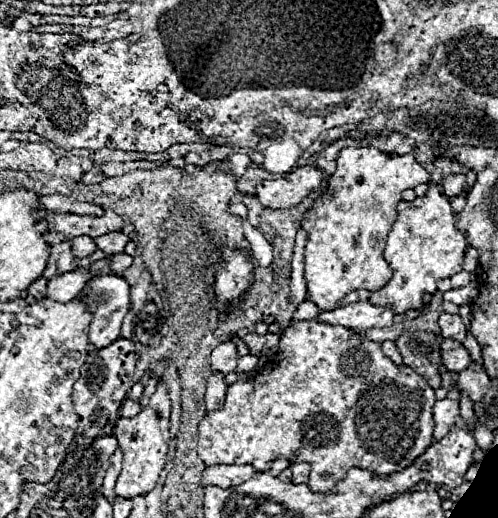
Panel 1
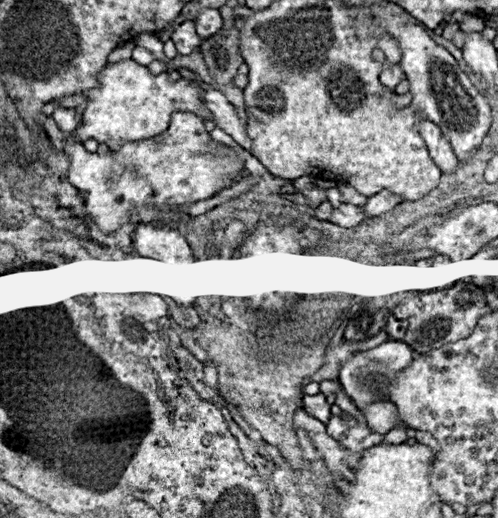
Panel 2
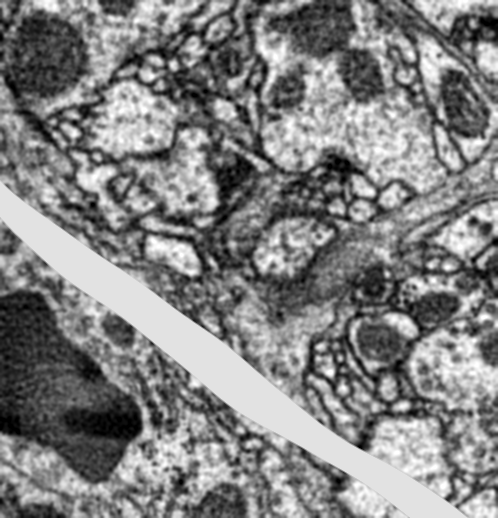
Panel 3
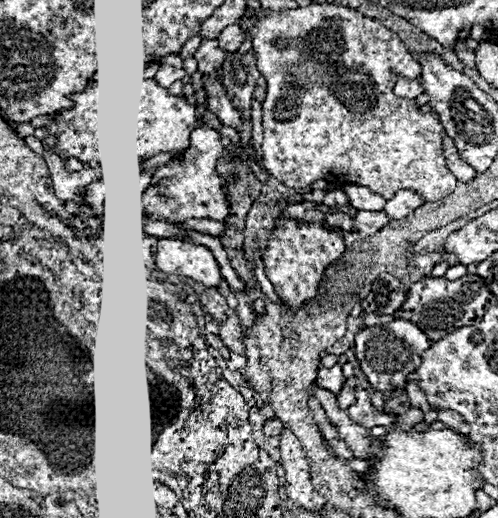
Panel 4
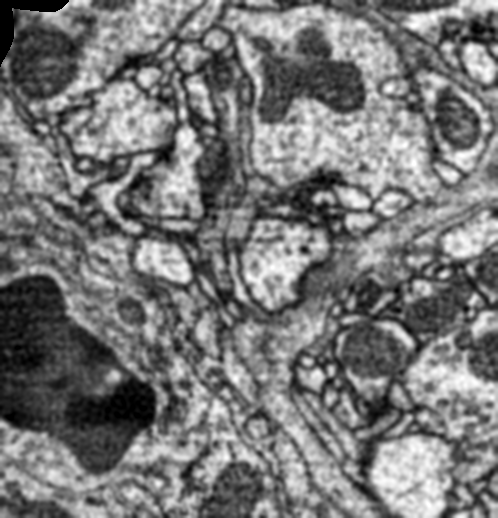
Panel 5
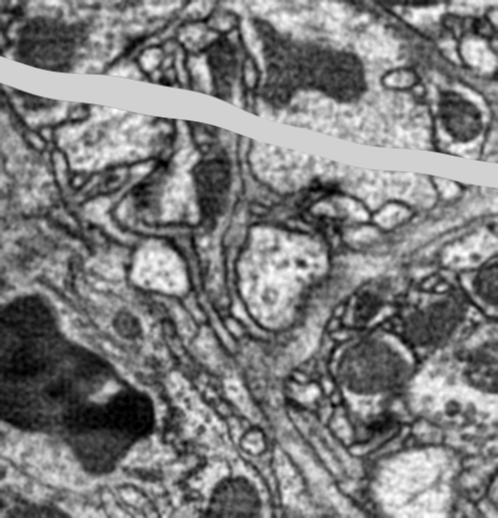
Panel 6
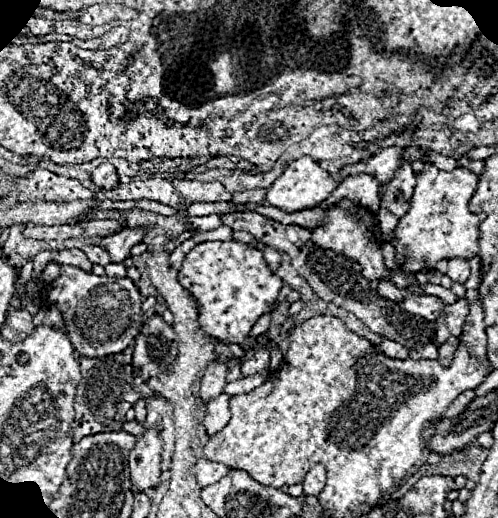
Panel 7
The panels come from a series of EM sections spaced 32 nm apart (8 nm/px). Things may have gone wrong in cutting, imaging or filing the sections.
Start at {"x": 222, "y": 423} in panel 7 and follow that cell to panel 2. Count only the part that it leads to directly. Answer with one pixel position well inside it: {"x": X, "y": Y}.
{"x": 383, "y": 202}

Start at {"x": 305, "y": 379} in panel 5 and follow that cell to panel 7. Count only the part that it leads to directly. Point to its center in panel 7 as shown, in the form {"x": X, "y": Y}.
{"x": 118, "y": 245}

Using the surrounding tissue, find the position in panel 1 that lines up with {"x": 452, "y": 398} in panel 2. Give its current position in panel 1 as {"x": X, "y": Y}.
{"x": 31, "y": 351}

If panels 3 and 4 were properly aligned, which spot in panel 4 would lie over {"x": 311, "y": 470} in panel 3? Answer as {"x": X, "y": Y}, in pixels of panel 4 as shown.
{"x": 325, "y": 460}

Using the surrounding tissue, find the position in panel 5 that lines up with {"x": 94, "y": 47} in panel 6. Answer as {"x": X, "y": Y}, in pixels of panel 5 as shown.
{"x": 91, "y": 61}

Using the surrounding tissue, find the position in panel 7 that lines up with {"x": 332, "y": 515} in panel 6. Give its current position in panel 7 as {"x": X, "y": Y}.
{"x": 1, "y": 203}

